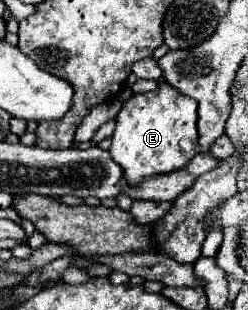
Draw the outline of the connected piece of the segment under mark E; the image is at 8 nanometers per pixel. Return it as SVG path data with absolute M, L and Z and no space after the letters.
M159 82L159 88L153 92L131 96L117 114L113 146L109 148L111 158L123 168L127 184L139 184L145 176L183 168L195 156L195 150L183 152L179 142L183 138L197 138L195 122L197 102L191 96L179 94L179 90L171 88L167 82Z

